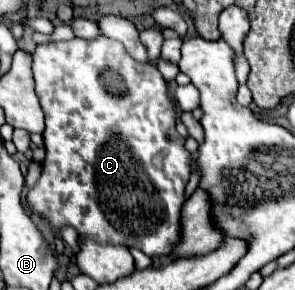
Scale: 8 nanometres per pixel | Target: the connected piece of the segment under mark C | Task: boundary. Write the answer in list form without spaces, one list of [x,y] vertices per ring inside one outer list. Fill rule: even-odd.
[[[99,36],[95,40],[73,38],[69,42],[49,42],[37,46],[33,54],[33,78],[35,78],[35,92],[39,96],[39,104],[45,114],[45,160],[41,162],[41,176],[33,188],[25,194],[25,204],[33,214],[39,214],[53,230],[61,230],[71,226],[77,230],[79,238],[89,238],[97,244],[119,244],[127,248],[139,248],[149,258],[165,258],[173,252],[173,248],[181,240],[181,206],[185,202],[185,186],[193,172],[193,156],[185,148],[185,138],[179,136],[175,130],[177,122],[177,108],[175,102],[167,94],[167,82],[159,74],[155,64],[141,64],[135,62],[123,48],[121,42],[111,40],[107,36]]]

